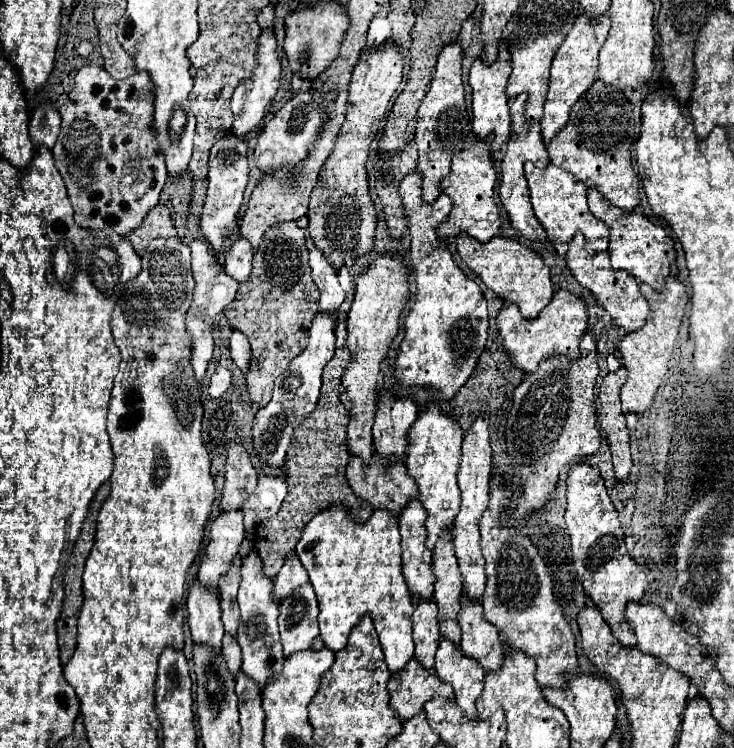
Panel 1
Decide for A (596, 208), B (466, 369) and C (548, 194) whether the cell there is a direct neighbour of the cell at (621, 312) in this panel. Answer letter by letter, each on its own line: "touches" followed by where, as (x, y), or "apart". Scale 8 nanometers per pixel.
A: touches (621, 269)
B: apart
C: touches (586, 242)

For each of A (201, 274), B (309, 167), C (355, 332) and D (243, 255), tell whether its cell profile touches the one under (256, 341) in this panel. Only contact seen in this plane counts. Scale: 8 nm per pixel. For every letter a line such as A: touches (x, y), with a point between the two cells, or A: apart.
A: touches (232, 299)
B: touches (270, 227)
C: apart
D: touches (250, 271)

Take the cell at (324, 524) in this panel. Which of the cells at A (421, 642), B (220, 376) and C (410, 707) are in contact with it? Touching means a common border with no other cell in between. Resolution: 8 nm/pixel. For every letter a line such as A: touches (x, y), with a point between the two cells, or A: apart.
A: touches (412, 628)
B: apart
C: touches (403, 668)

